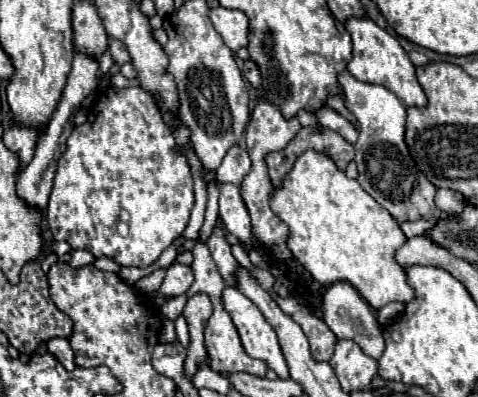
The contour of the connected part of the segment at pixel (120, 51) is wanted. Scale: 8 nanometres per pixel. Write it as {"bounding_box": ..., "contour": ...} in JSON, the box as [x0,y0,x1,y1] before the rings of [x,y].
{"bounding_box":[108,39,130,65],"contour":[[[110,39],[110,41],[108,41],[108,49],[110,49],[112,59],[114,59],[118,65],[130,61],[130,55],[128,55],[128,51],[126,51],[126,47],[124,47],[122,41],[118,41],[118,39]]]}

